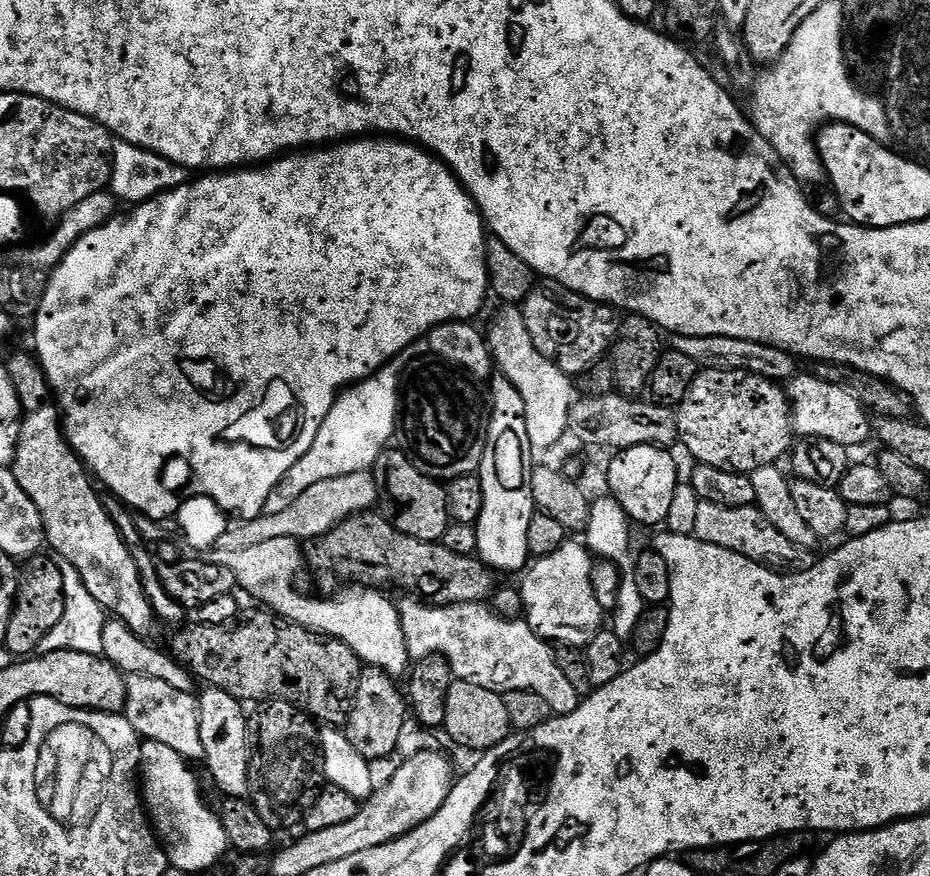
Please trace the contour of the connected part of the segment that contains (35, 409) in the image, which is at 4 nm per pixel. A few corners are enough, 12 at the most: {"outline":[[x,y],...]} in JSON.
{"outline":[[31,351],[6,363],[22,413],[10,470],[47,547],[136,635],[154,613]]}

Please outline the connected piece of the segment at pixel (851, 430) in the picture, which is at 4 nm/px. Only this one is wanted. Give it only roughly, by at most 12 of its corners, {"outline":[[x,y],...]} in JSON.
{"outline":[[815,374],[787,381],[792,427],[855,450],[874,432],[867,408]]}

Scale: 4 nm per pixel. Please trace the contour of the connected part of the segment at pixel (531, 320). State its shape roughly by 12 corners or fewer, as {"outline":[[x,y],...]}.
{"outline":[[533,290],[522,305],[545,358],[579,377],[605,359],[617,309]]}

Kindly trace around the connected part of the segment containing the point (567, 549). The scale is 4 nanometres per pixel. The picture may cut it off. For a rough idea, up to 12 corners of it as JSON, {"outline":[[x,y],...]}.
{"outline":[[565,542],[523,573],[523,615],[546,641],[605,627],[594,557]]}

